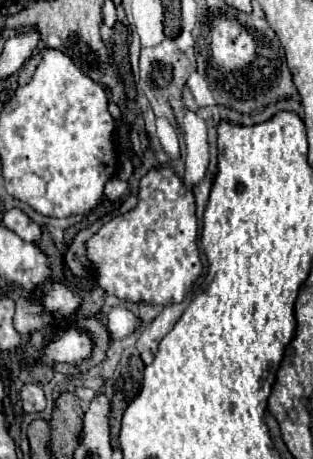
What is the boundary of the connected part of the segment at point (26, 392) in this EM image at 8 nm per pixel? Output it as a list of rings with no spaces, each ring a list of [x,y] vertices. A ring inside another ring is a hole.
[[[25,383],[21,387],[21,405],[25,413],[39,413],[45,409],[45,395],[43,389],[35,383]]]

